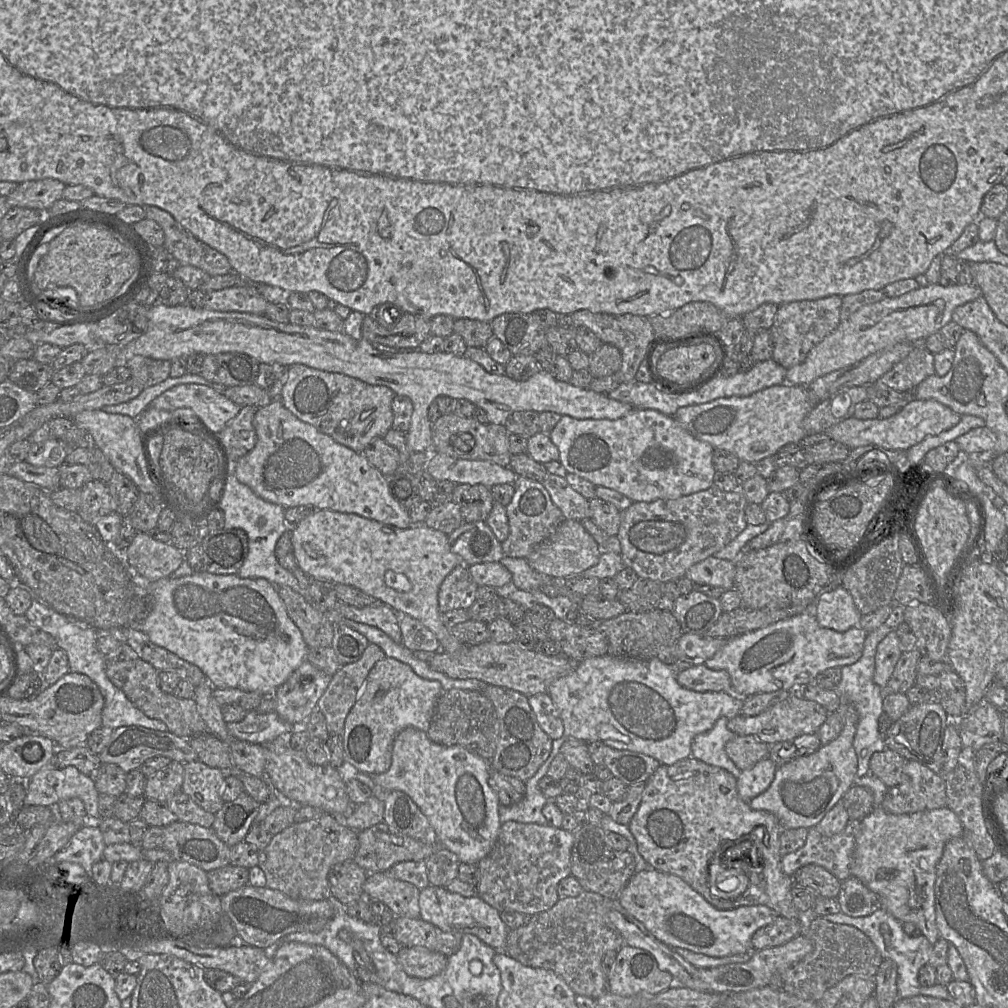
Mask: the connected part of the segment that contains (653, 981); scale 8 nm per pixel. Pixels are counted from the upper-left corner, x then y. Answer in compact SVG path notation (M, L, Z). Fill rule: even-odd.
M624 944L616 954L607 990L619 996L657 994L675 985L672 975L660 969L648 951Z

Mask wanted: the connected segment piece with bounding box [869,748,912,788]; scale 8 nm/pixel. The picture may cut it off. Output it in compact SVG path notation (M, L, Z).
M886 748L883 751L874 752L872 754L869 762L869 772L878 777L888 788L894 787L898 785L901 781L903 766L906 761L912 760L906 760L897 752Z

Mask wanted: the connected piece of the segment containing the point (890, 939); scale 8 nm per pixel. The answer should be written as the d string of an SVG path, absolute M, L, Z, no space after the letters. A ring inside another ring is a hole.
M883 908L876 910L871 915L863 917L851 917L841 911L836 914L827 914L822 917L832 923L846 924L856 927L870 938L879 950L883 959L894 961L898 971L897 999L919 995L921 985L918 981L918 973L920 968L928 963L933 949L933 945L929 943L924 935L921 934L917 937L908 936L903 931L902 922L897 920ZM884 923L888 924L889 932L883 935L880 931L880 927Z

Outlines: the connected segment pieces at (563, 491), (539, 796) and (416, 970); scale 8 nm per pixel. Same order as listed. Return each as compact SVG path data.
M549 474L542 482L552 502L561 510L565 519L581 521L590 518L589 500L575 491L565 477Z
M563 735L552 741L552 749L548 759L540 766L538 771L524 783L525 795L520 802L510 806L499 804L498 814L501 825L508 821L548 825L542 813L542 808L547 803L547 799L539 789L538 783L546 775L550 764L558 754L565 740L566 736Z
M423 946L402 947L397 959L403 970L412 977L427 979L440 974L448 957Z

